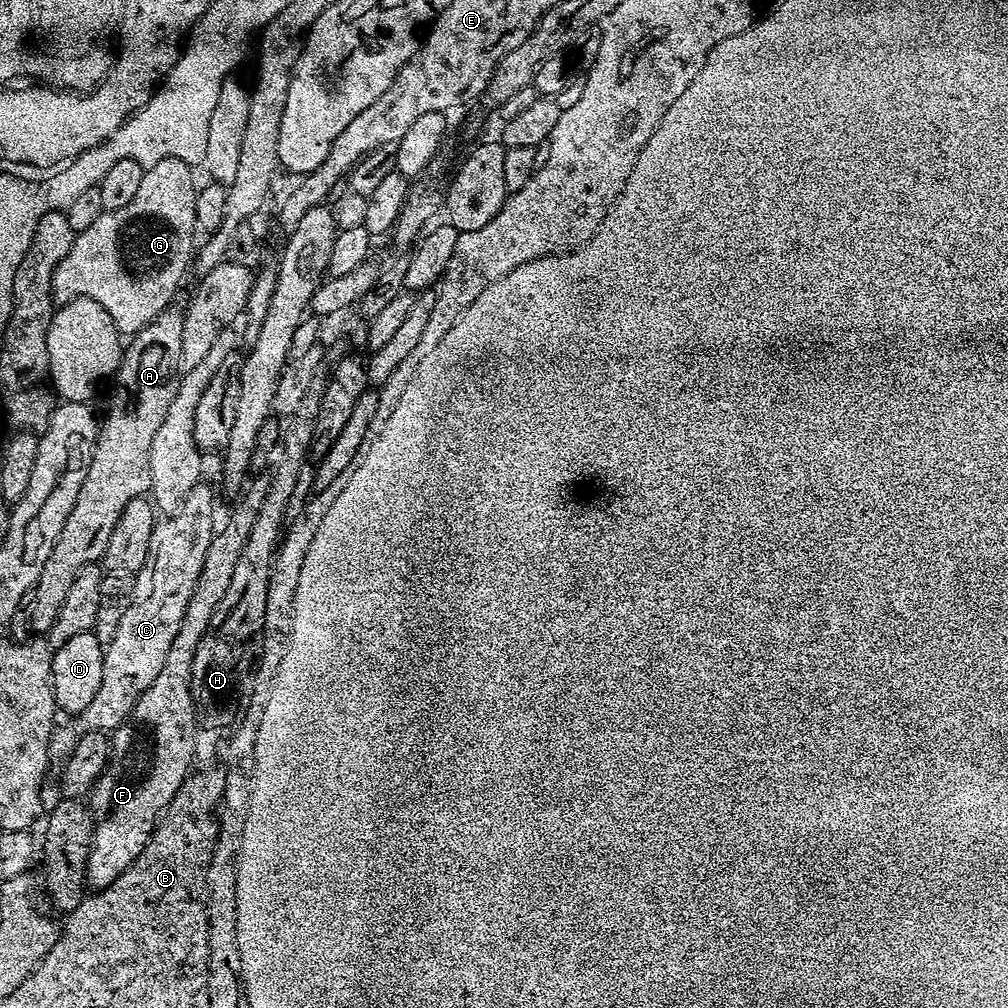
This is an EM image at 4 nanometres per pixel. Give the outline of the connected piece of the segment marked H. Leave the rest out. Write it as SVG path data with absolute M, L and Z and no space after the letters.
M327 367L316 368L310 381L310 390L306 390L302 402L292 414L280 420L278 450L268 455L266 498L262 498L258 518L254 518L254 527L250 529L250 538L246 538L246 546L242 546L242 555L230 577L230 587L222 597L222 602L218 602L218 610L214 610L210 618L210 626L206 626L202 642L198 642L198 650L194 650L190 690L196 703L197 761L212 762L217 759L222 745L239 724L252 695L254 669L264 638L266 590L270 586L272 564L276 561L276 550L280 547L282 531L286 526L290 494L302 479L303 472L300 471L304 468L308 452L310 456L314 418L318 418L318 406L322 406L328 373Z

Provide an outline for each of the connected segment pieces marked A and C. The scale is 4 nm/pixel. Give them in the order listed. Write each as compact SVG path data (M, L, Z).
M183 311L163 312L127 341L120 366L114 373L116 389L112 392L112 405L102 416L92 461L86 470L86 482L82 482L82 490L78 490L78 502L74 502L74 510L70 510L70 518L66 518L66 526L62 526L62 534L58 534L50 558L46 558L46 566L42 566L35 588L12 615L10 631L15 639L26 640L48 633L58 618L58 610L62 610L62 602L66 602L66 594L70 594L76 575L86 566L103 561L106 542L110 542L110 534L114 526L118 526L126 502L151 489L150 446L154 434L158 434L158 426L166 419L166 410L170 410L178 387L183 321Z
M207 482L195 484L190 490L190 494L186 494L186 498L181 502L180 509L177 512L165 515L163 518L157 519L154 530L150 534L150 550L146 554L146 562L142 566L142 570L136 573L132 580L132 601L126 610L126 614L122 617L122 623L118 625L118 634L114 634L114 638L106 645L104 649L104 661L102 662L102 686L98 686L98 694L94 694L94 702L90 702L90 706L86 706L86 710L82 710L78 717L78 723L84 732L102 732L107 733L109 730L123 724L129 716L132 715L132 708L138 702L138 698L150 686L150 682L154 682L154 678L158 678L162 665L166 662L166 654L170 654L170 646L174 646L174 638L178 635L178 626L182 622L182 614L186 614L186 606L190 606L190 598L194 594L194 590L198 586L198 574L202 574L202 562L206 562L206 550L210 547L212 541L212 533L218 524L218 516L216 520L216 500L212 497L212 488Z

